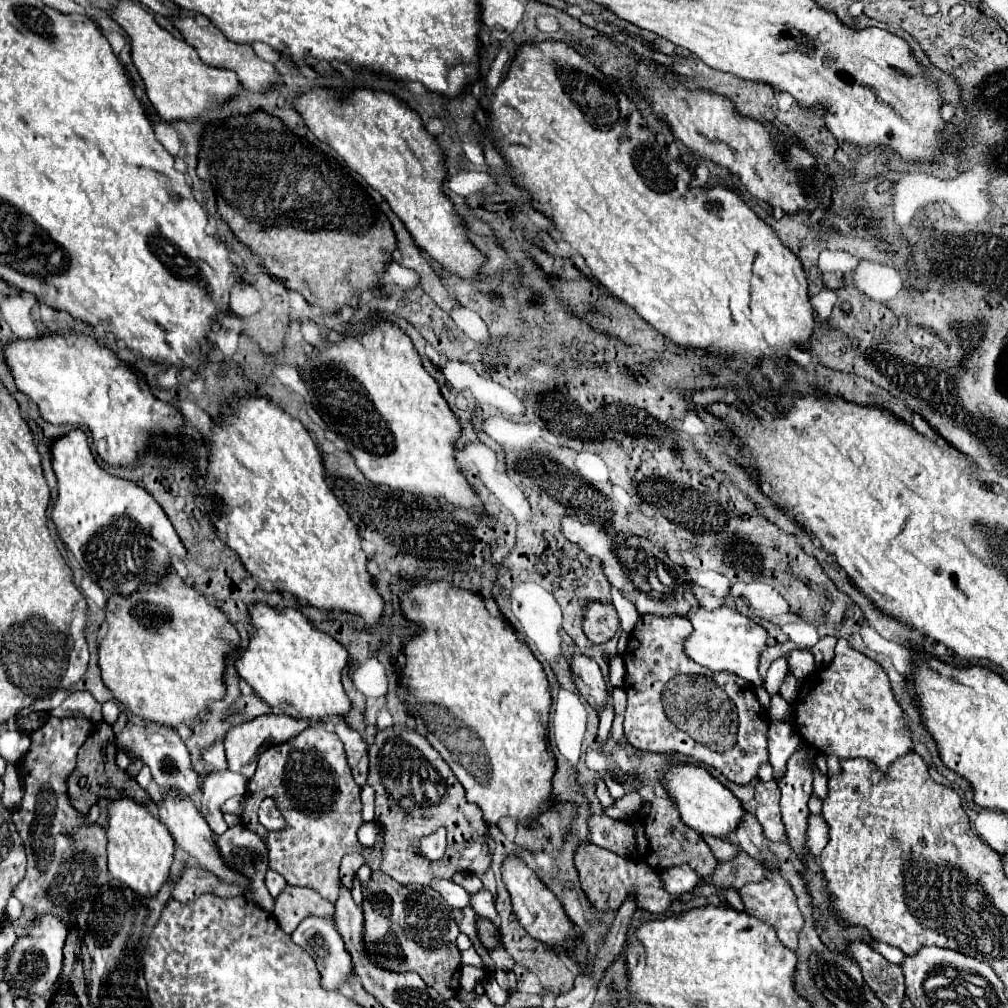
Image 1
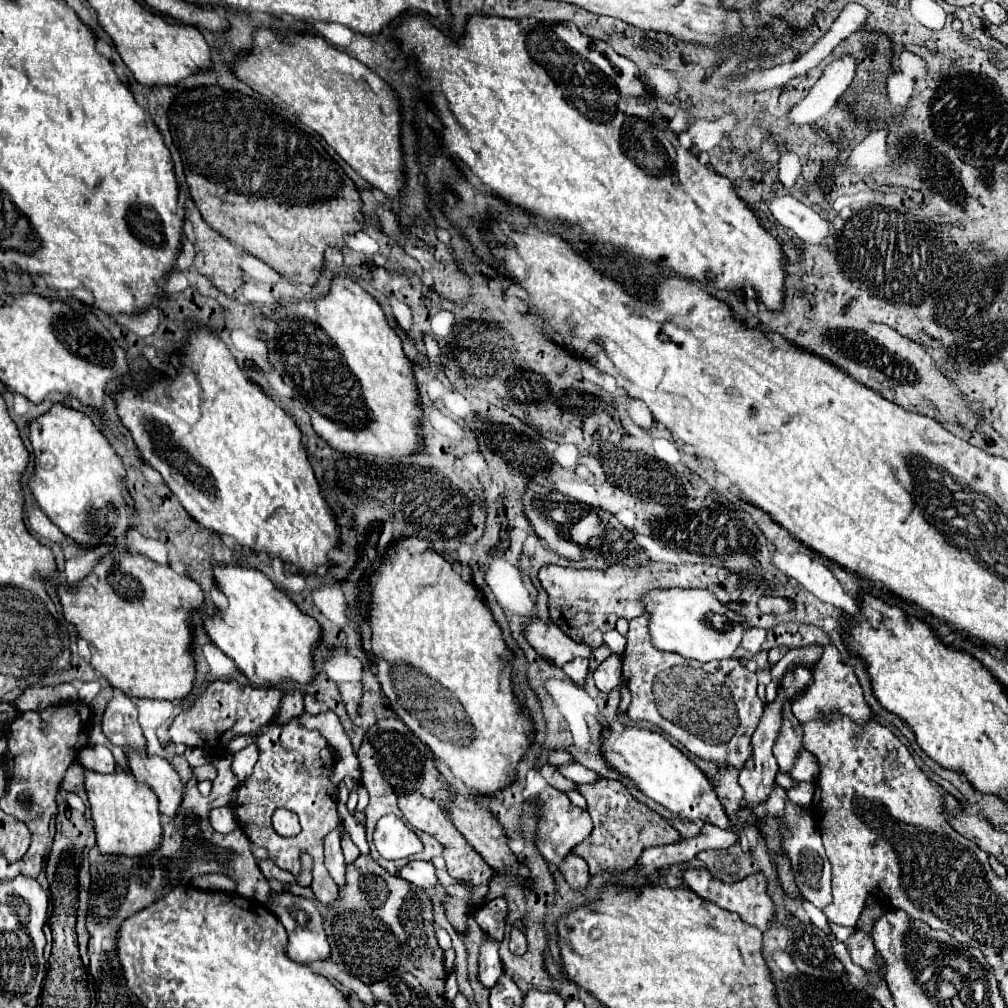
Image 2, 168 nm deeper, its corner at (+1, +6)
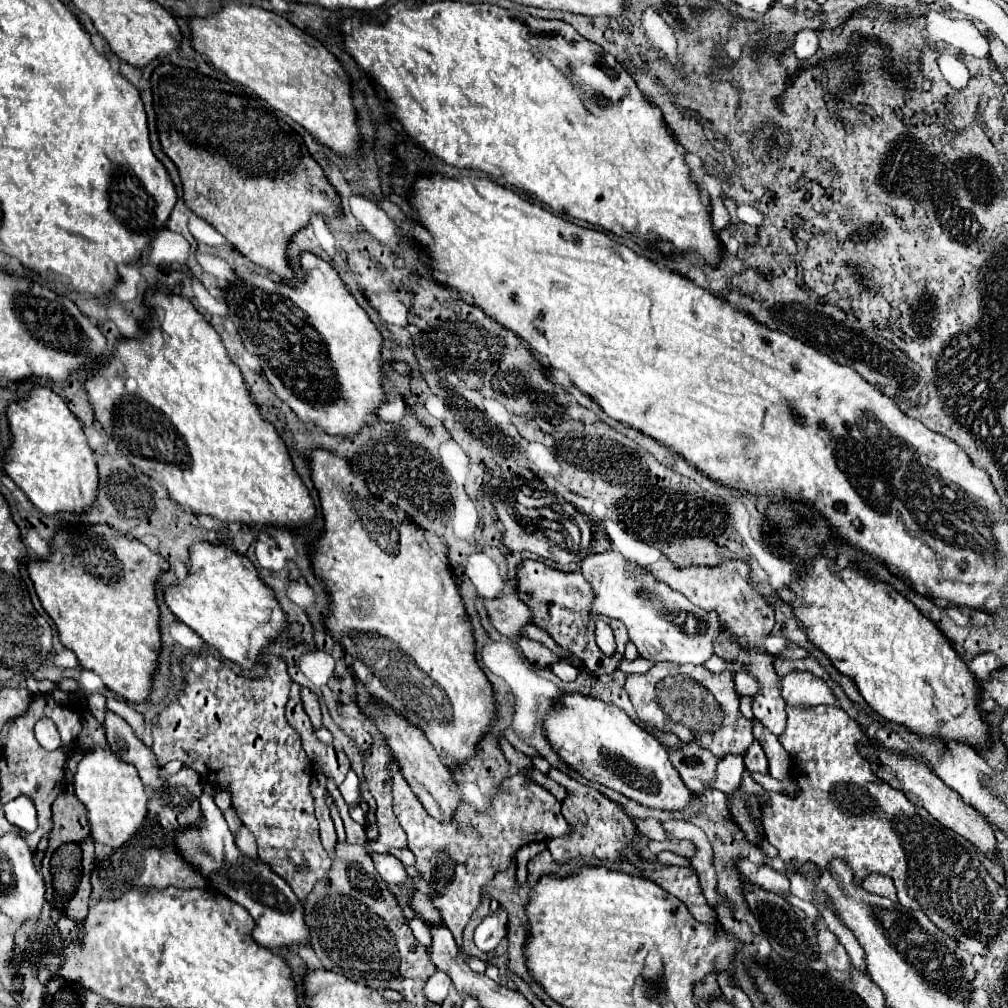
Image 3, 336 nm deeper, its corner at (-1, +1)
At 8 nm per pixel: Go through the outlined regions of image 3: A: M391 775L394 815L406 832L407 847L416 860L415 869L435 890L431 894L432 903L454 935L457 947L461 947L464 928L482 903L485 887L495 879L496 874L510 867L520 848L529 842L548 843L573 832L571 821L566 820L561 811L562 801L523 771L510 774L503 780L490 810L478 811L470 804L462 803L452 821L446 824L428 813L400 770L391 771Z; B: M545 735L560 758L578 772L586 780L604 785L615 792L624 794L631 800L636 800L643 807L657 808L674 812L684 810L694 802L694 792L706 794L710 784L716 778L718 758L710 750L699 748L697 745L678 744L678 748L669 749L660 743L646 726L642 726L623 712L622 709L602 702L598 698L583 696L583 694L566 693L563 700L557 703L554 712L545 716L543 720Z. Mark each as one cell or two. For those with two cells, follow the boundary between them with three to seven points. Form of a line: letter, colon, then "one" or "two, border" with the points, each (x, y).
A: one
B: two, border (668, 748), (669, 760), (674, 765), (683, 782), (693, 792)

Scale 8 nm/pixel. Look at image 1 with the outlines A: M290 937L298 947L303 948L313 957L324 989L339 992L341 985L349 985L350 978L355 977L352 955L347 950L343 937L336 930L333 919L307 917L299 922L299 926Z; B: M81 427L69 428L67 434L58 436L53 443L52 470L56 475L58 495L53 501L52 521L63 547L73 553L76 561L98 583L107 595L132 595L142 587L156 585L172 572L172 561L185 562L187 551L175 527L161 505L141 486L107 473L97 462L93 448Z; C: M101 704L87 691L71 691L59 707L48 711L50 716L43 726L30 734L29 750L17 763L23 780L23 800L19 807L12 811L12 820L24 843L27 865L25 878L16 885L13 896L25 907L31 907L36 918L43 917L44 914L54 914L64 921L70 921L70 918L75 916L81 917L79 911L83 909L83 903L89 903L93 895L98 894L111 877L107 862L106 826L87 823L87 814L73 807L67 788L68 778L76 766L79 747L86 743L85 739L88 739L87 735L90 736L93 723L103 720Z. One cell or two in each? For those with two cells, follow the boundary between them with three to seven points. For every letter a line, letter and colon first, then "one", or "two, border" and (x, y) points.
A: one
B: one
C: two, border (50, 716), (83, 716), (92, 723)

